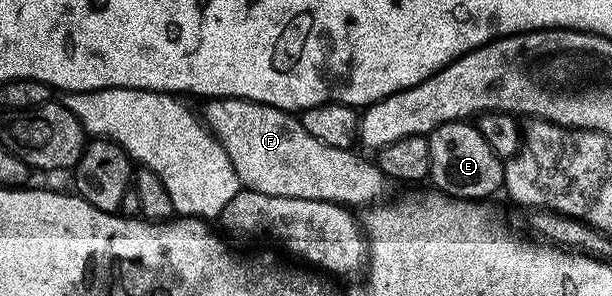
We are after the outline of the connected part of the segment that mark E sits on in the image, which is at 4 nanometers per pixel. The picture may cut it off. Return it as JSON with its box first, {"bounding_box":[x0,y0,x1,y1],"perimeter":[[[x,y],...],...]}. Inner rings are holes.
{"bounding_box":[429,122,506,202],"perimeter":[[[459,122],[456,124],[445,124],[431,132],[429,137],[431,150],[431,166],[429,179],[438,188],[437,191],[443,196],[451,197],[455,200],[465,200],[467,202],[486,202],[489,196],[501,193],[506,187],[506,166],[503,160],[498,157],[496,150],[484,142],[484,134],[470,122]]]}

